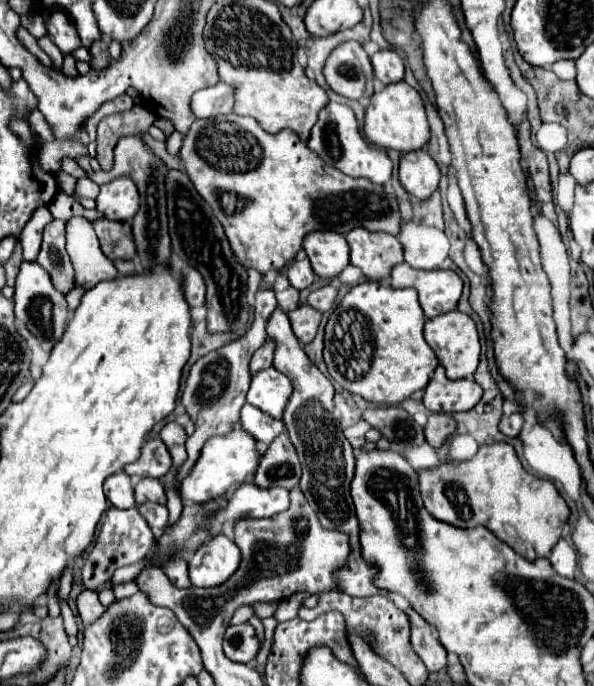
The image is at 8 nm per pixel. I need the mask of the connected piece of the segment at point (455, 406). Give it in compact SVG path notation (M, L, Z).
M438 365L424 393L424 407L432 413L470 411L482 399L482 387L472 379L452 381Z

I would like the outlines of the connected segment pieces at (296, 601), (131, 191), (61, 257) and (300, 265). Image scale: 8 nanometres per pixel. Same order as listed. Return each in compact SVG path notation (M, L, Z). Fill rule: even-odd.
M296 593L296 595L280 601L278 607L276 607L276 613L274 613L276 621L288 621L288 619L296 617L298 609L302 607L302 603L304 603L306 597L308 597L308 593Z
M118 177L100 185L96 209L112 221L132 221L140 207L136 183L130 177Z
M54 219L52 223L48 223L44 229L44 241L36 263L42 263L54 287L62 295L68 295L68 291L72 291L76 283L74 283L74 269L64 247L64 235L66 235L64 219Z
M308 259L298 261L298 263L294 263L294 265L288 269L288 281L290 281L290 285L292 285L294 289L298 289L298 291L310 287L310 285L314 283L314 277L316 277L316 275L314 275Z

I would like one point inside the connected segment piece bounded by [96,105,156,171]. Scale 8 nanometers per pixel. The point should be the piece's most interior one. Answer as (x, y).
(134, 122)

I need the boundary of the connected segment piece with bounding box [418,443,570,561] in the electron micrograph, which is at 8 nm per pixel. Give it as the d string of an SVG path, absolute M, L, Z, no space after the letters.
M508 443L480 445L470 461L458 465L442 463L434 469L418 471L418 475L424 505L434 519L460 529L484 525L528 561L550 557L552 547L562 537L562 525L570 517L570 509L554 483L524 471L514 447Z

